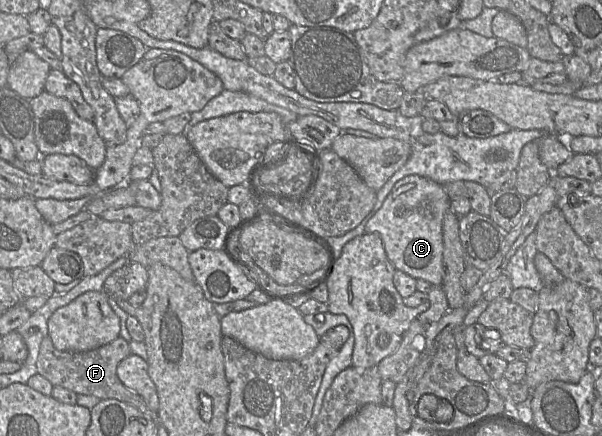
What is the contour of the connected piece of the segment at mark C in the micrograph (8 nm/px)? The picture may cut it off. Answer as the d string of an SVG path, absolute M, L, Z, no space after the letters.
M408 175L393 186L382 207L367 222L365 233L380 235L387 258L396 270L400 270L414 279L423 279L432 286L442 286L444 248L442 224L450 201L442 185L419 175Z

